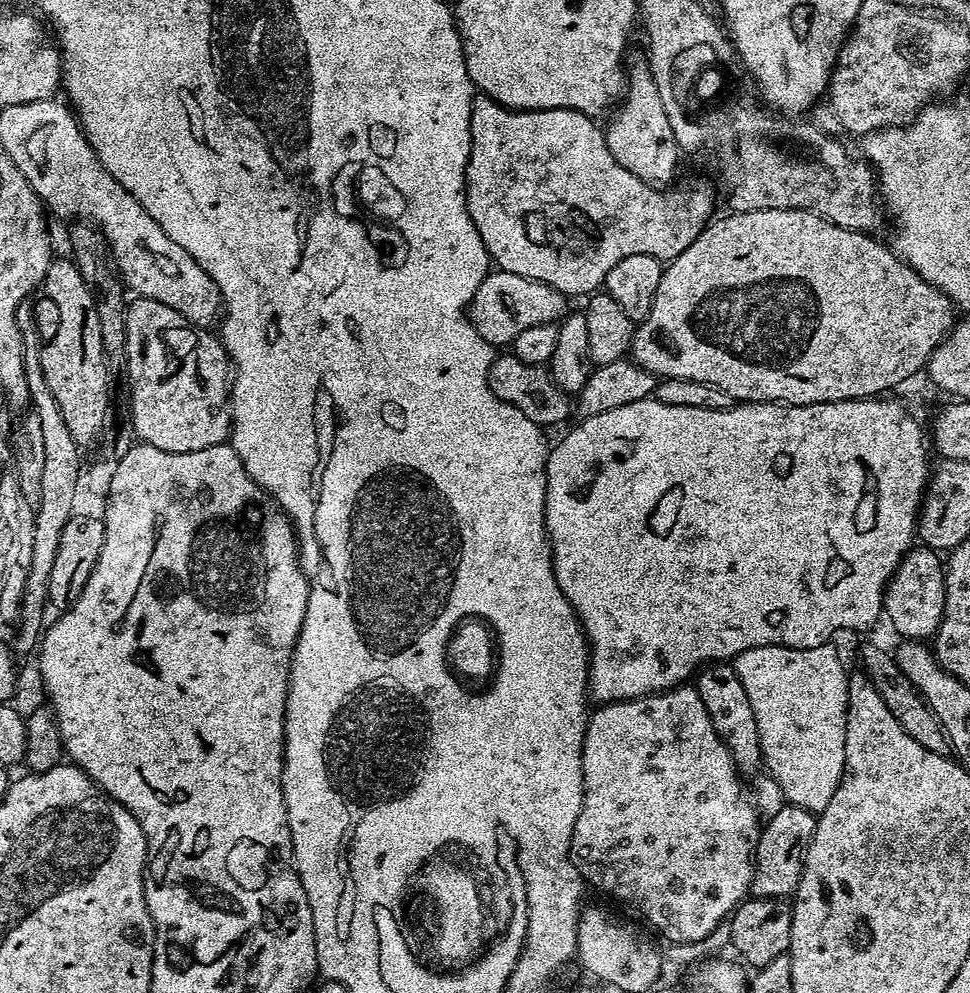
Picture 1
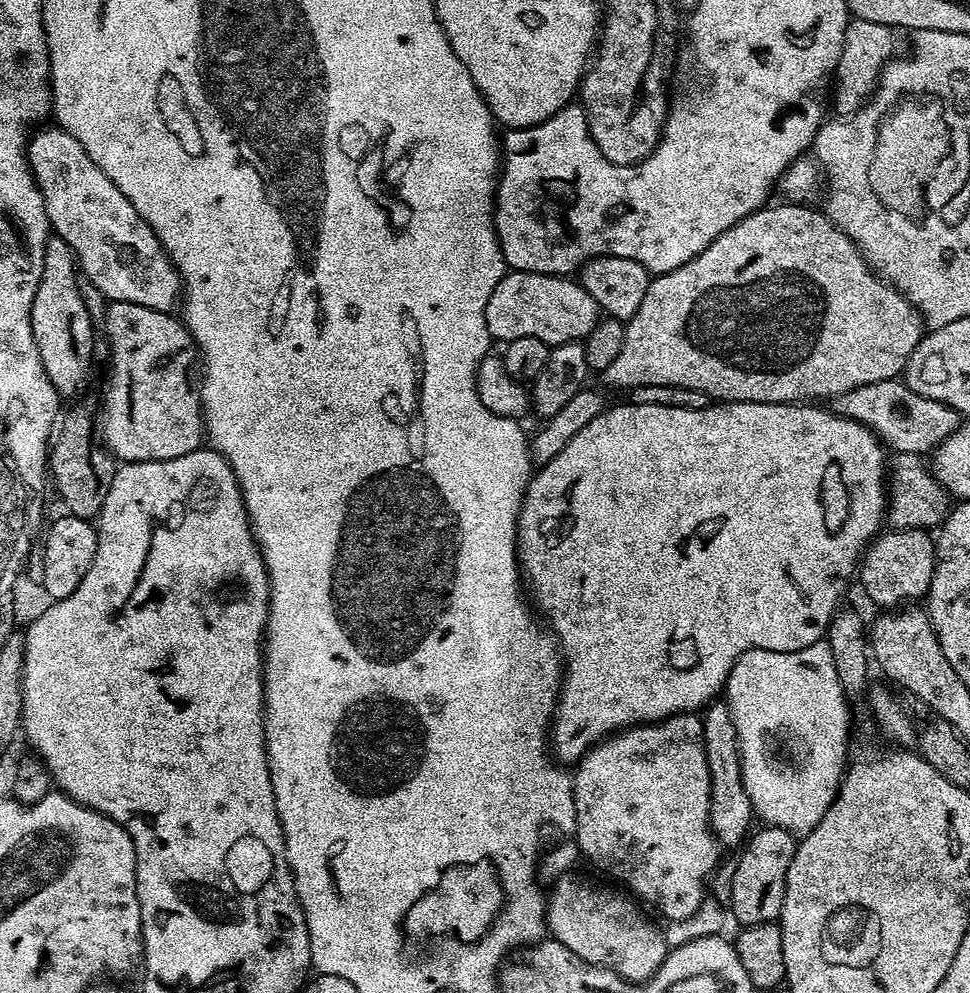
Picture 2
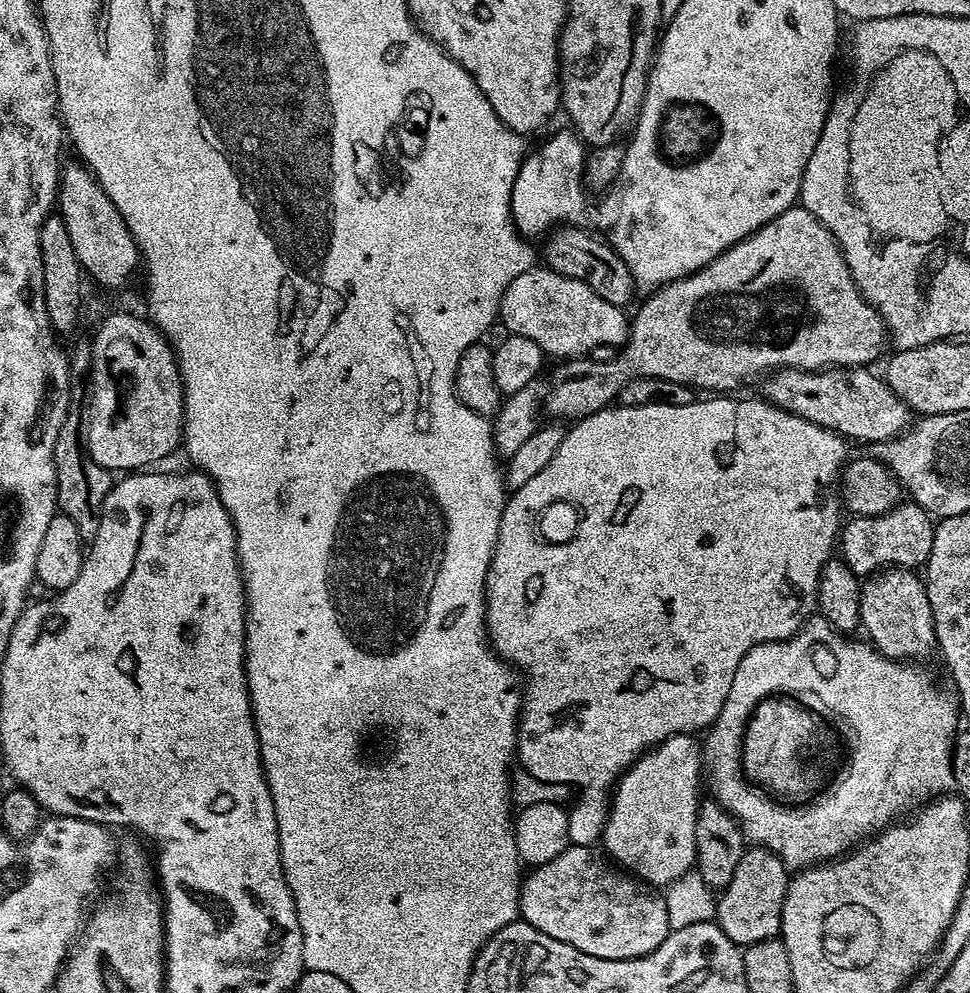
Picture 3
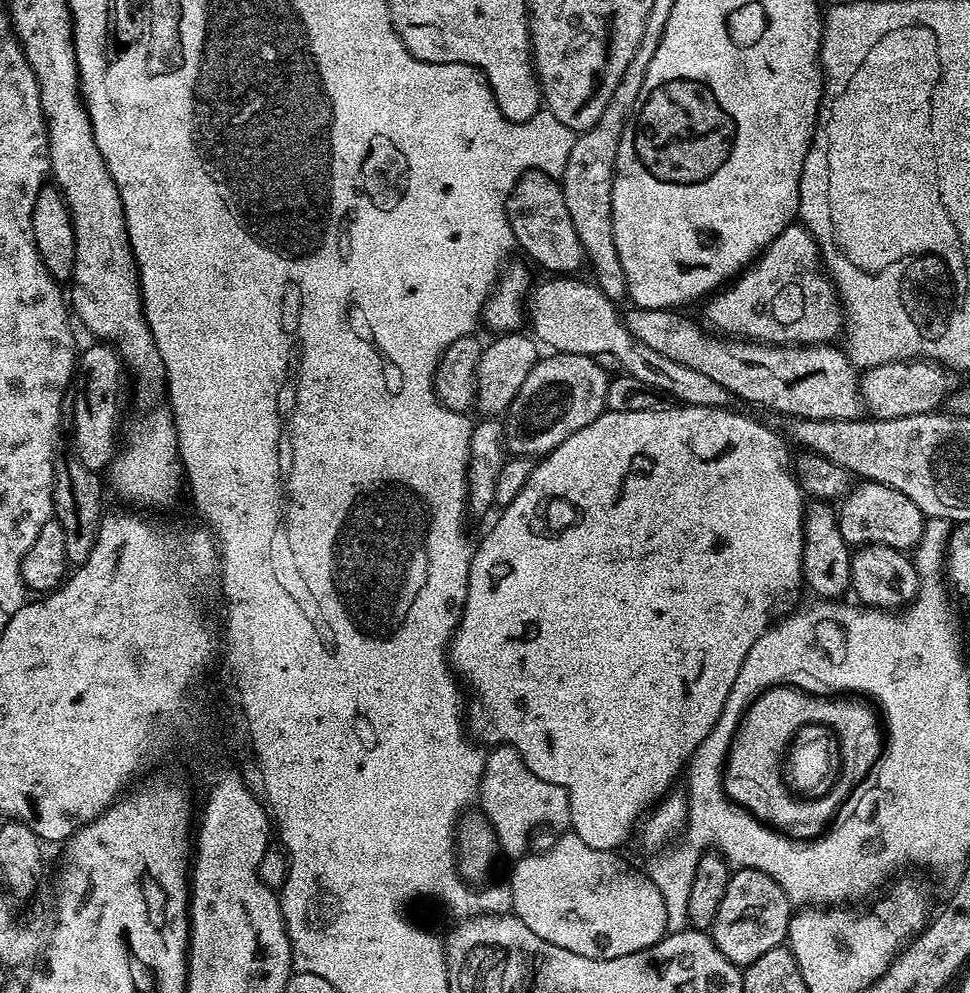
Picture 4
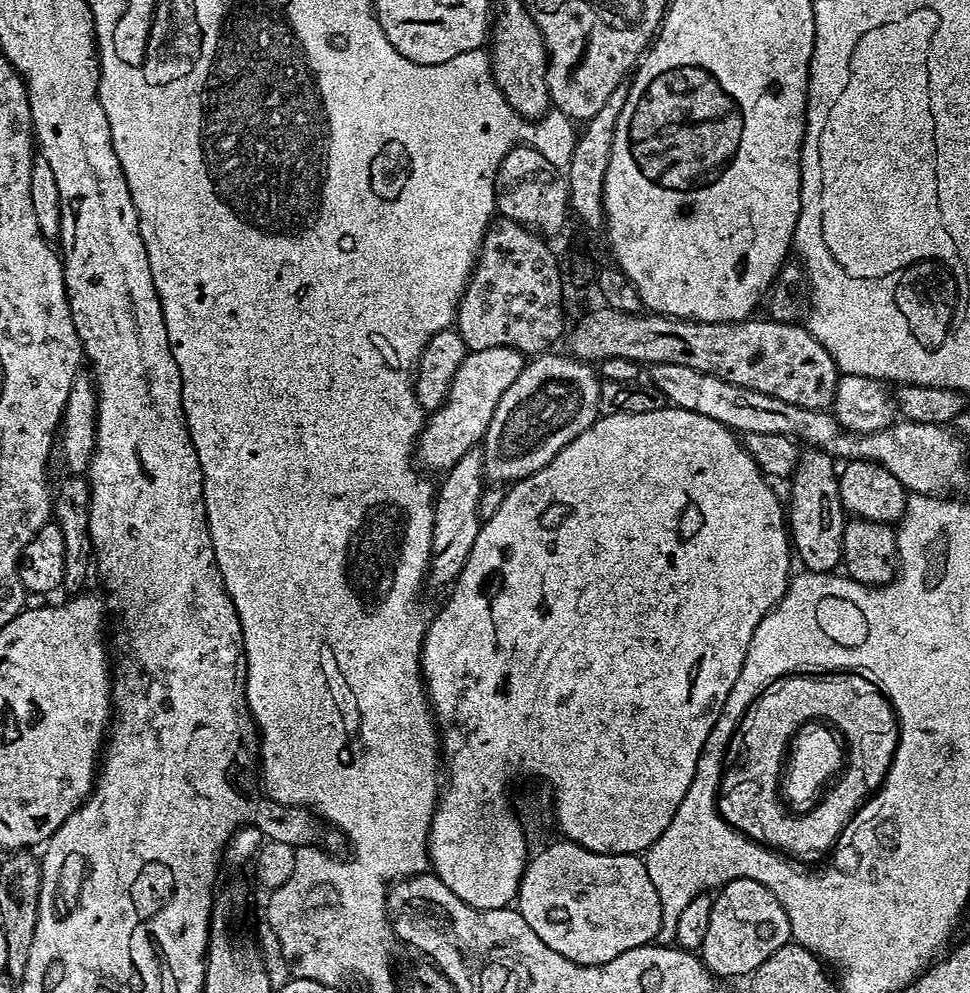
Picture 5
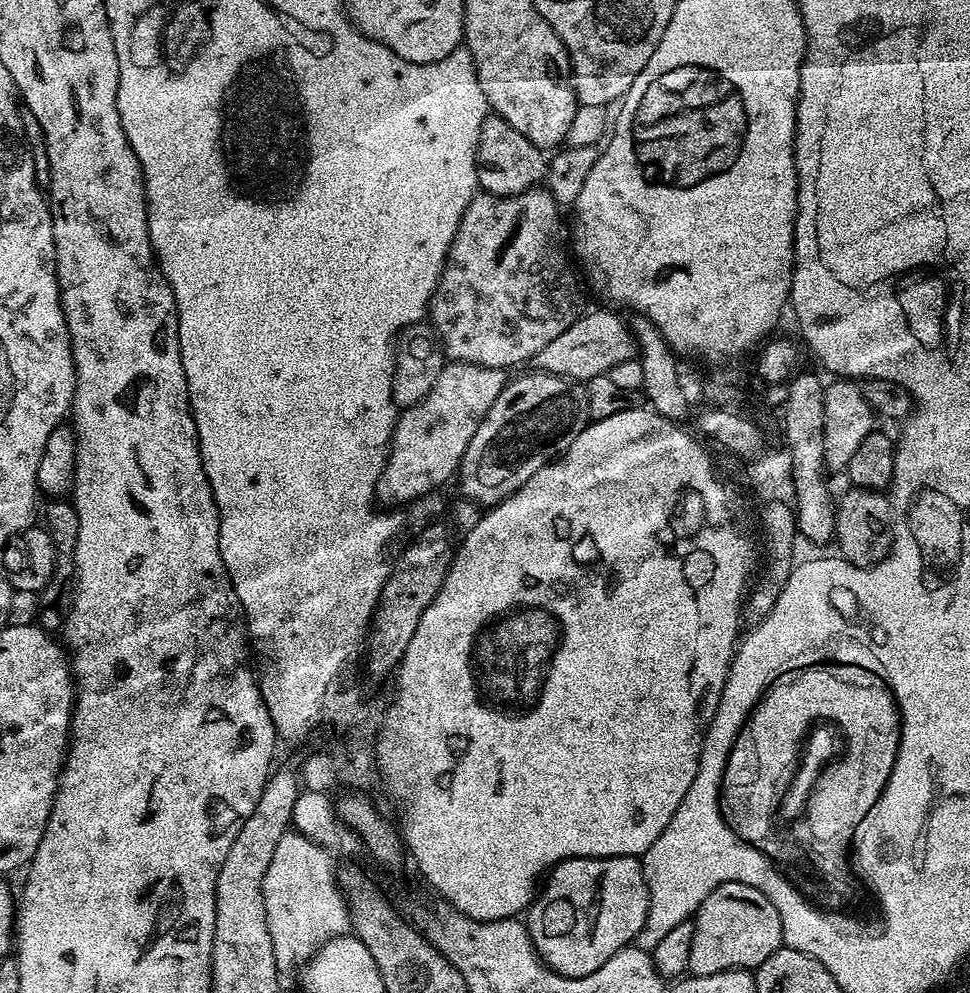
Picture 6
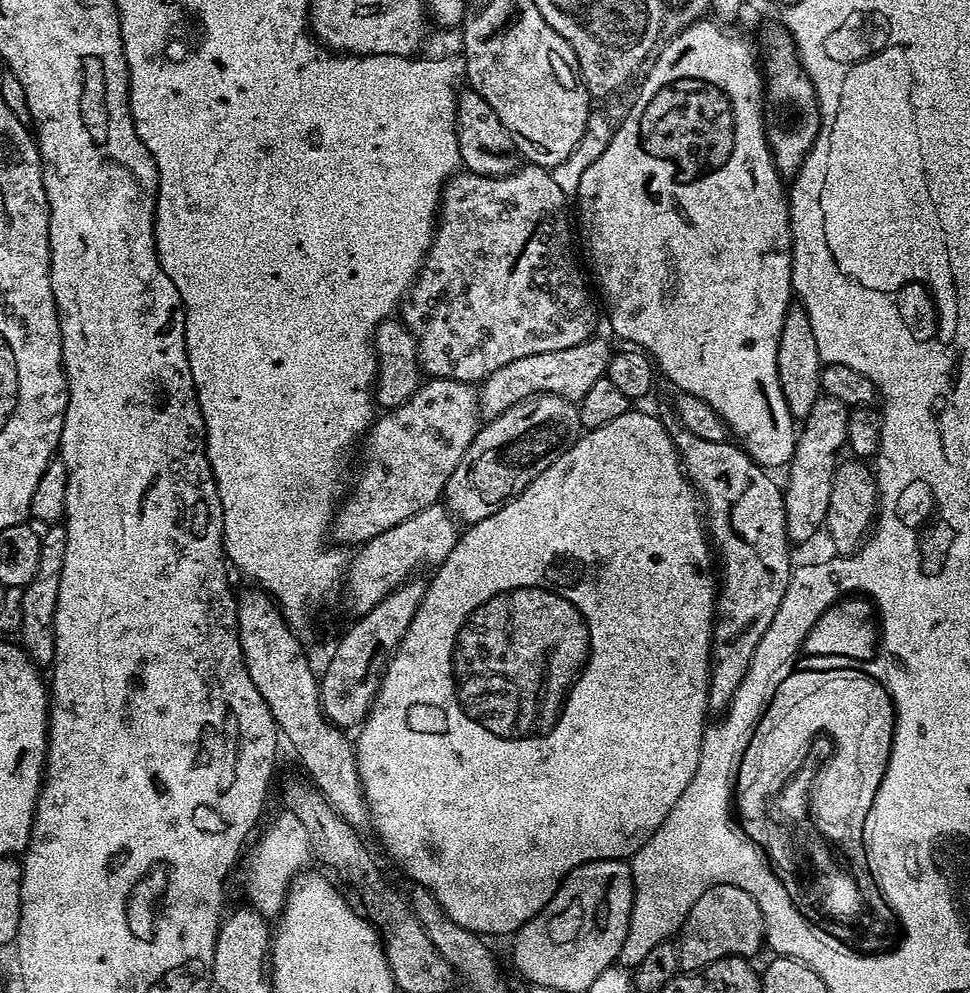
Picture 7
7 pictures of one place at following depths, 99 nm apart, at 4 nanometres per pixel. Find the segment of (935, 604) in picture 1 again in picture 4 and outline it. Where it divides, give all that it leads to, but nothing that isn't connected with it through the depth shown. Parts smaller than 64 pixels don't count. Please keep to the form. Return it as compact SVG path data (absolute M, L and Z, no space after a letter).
M864 480L853 487L839 505L838 519L842 538L846 538L849 546L885 544L901 550L915 549L926 523L924 512L918 510L918 506L914 506L914 502L902 490L874 480Z

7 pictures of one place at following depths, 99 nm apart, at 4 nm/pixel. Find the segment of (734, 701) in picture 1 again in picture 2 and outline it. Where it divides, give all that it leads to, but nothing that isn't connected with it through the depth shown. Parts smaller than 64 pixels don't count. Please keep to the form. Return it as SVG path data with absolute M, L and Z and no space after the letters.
M720 698L713 700L703 709L702 719L704 722L706 760L710 766L710 822L712 823L712 833L716 835L716 841L719 842L721 849L728 850L728 848L736 847L736 849L739 849L745 843L746 837L753 827L754 813L744 784L746 773L744 774L744 764L740 761L742 753L738 742L738 730L734 730L734 718L730 714L730 706Z

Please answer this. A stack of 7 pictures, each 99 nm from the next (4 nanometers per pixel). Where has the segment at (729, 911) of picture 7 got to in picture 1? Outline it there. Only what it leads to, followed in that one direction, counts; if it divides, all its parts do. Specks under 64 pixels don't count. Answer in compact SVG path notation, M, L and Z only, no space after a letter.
M785 803L778 814L767 817L760 829L756 851L752 861L752 884L750 892L753 897L762 900L780 900L795 893L800 881L800 870L804 865L804 851L808 848L810 838L816 829L816 816L810 810Z

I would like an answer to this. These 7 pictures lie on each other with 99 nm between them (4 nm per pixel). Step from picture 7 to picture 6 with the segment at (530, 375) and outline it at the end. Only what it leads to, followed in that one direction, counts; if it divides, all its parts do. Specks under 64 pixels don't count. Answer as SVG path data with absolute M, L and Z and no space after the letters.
M585 311L579 320L570 326L570 330L558 334L550 346L538 350L534 361L535 367L541 372L552 372L555 376L567 376L577 382L587 382L607 376L612 367L618 366L637 355L638 345L632 337L632 329L624 324L612 312Z

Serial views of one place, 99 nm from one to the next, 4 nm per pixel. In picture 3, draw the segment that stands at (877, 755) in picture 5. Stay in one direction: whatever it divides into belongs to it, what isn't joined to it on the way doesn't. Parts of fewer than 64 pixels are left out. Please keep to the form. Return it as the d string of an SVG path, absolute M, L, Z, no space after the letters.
M769 696L762 701L752 711L752 717L744 728L744 741L741 743L740 755L744 757L744 764L748 764L748 772L752 772L756 780L764 780L768 788L776 788L776 792L792 800L815 795L818 789L812 781L809 760L798 758L800 741L808 738L815 719L804 705L791 698Z

